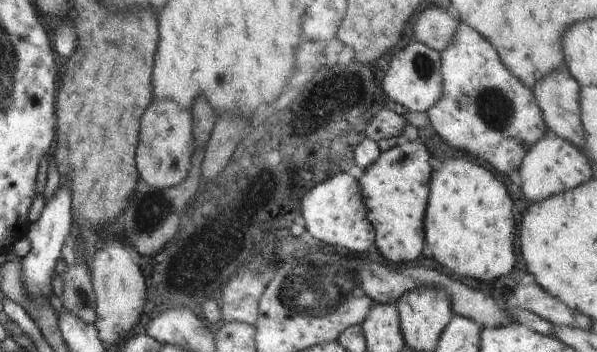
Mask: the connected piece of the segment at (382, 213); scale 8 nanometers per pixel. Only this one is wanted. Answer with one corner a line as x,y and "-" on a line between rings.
401,140
363,171
358,179
367,207
367,221
376,231
374,243
381,255
393,263
411,263
423,253
425,245
424,217
429,199
432,155
421,141

